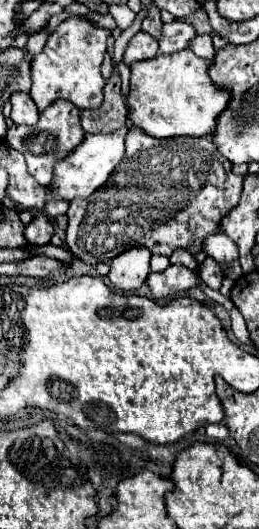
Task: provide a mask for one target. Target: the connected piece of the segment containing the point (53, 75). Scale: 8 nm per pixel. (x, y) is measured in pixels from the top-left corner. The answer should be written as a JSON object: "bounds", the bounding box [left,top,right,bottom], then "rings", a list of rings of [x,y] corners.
{"bounds":[31,17,111,111],"rings":[[[85,17],[65,19],[47,39],[43,51],[31,61],[31,97],[39,111],[45,111],[53,101],[67,99],[77,109],[95,109],[103,103],[101,63],[111,31],[95,27]]]}

